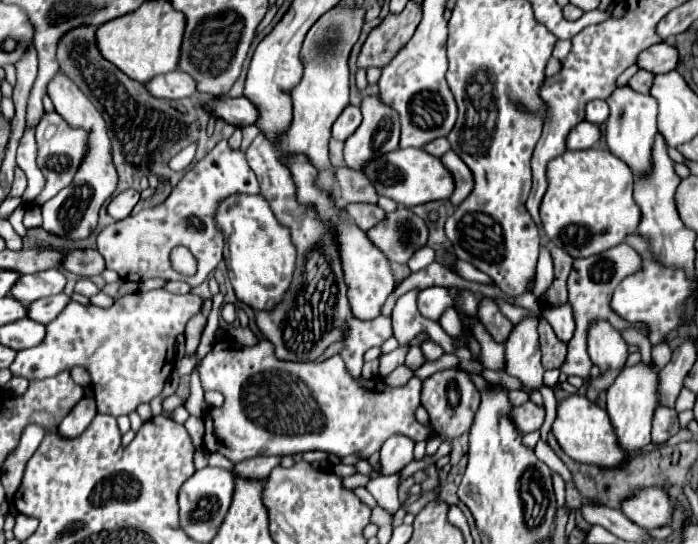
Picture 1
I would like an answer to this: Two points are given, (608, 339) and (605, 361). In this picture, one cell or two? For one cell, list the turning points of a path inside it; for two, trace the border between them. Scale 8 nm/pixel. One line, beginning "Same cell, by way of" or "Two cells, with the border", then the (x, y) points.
Same cell, by way of (602, 350)

